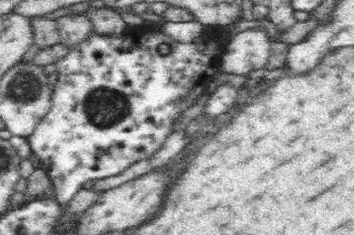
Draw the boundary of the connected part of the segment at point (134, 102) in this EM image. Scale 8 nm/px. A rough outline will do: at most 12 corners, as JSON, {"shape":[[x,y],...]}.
{"shape":[[94,33],[28,138],[68,203],[151,156],[222,46]]}

